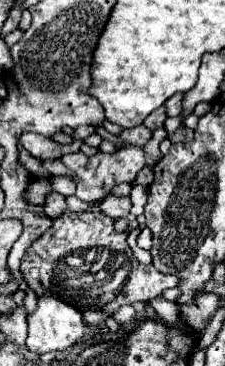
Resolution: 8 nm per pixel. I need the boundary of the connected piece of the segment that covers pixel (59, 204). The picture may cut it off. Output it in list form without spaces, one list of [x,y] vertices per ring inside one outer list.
[[[52,191],[52,193],[48,195],[46,203],[44,203],[44,211],[46,211],[52,219],[56,219],[56,217],[60,217],[66,209],[68,209],[66,197],[60,195],[60,193],[56,193],[56,191]]]

